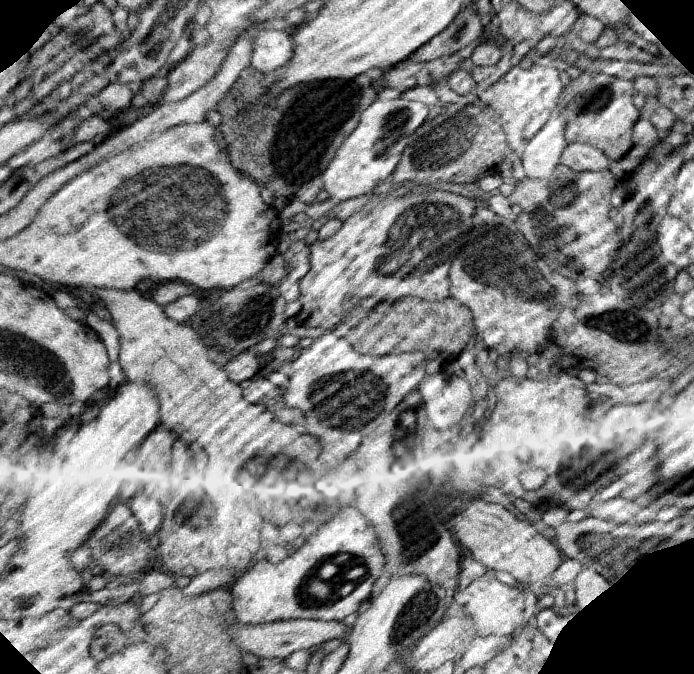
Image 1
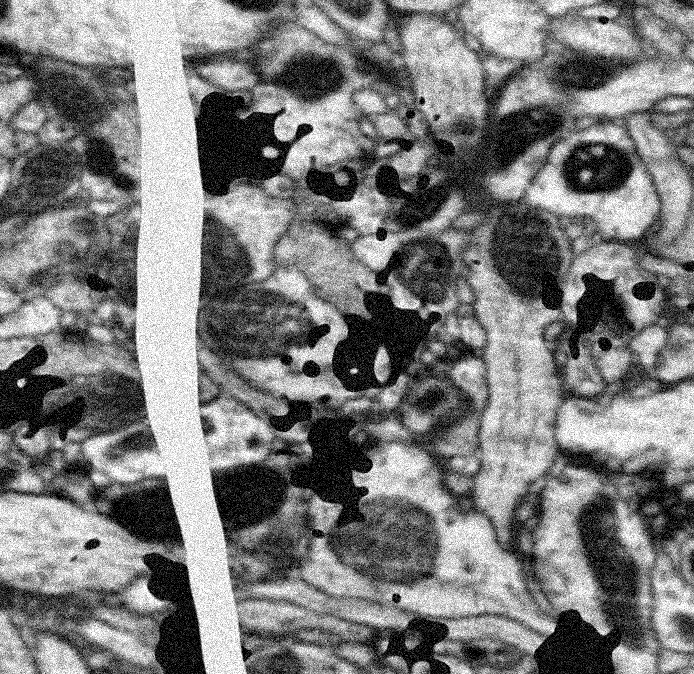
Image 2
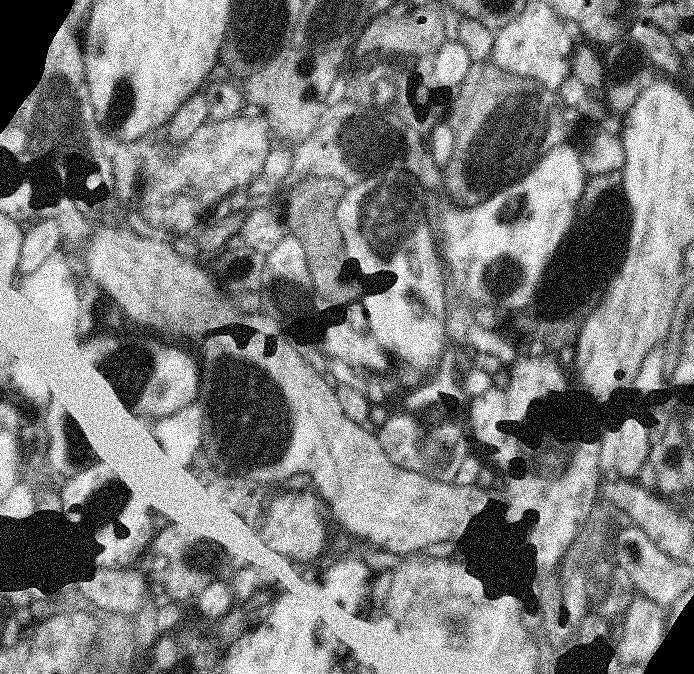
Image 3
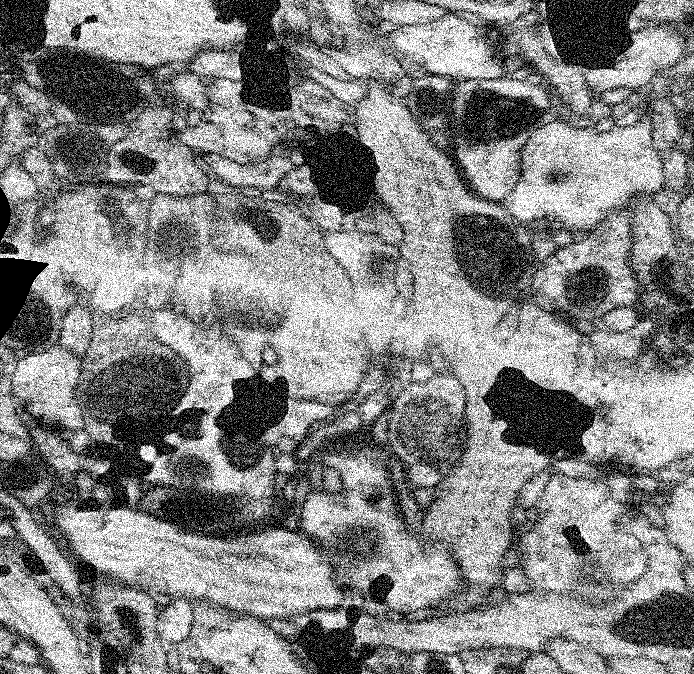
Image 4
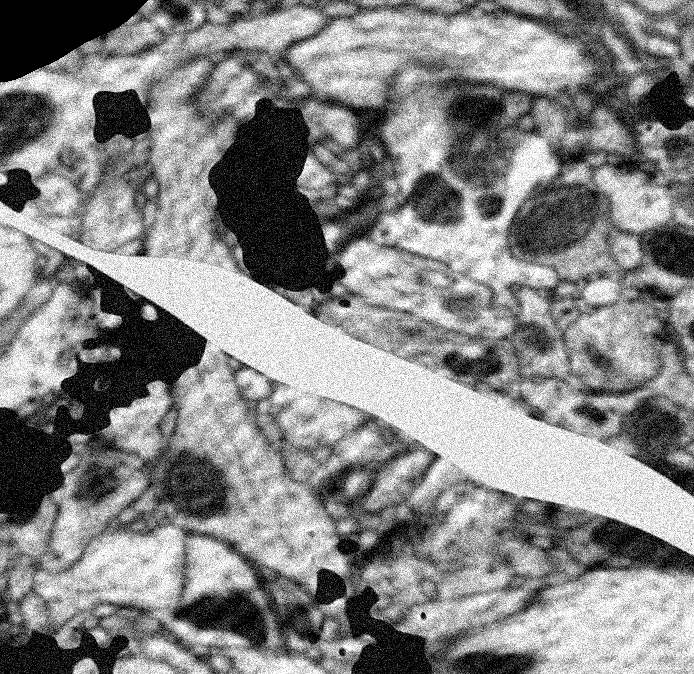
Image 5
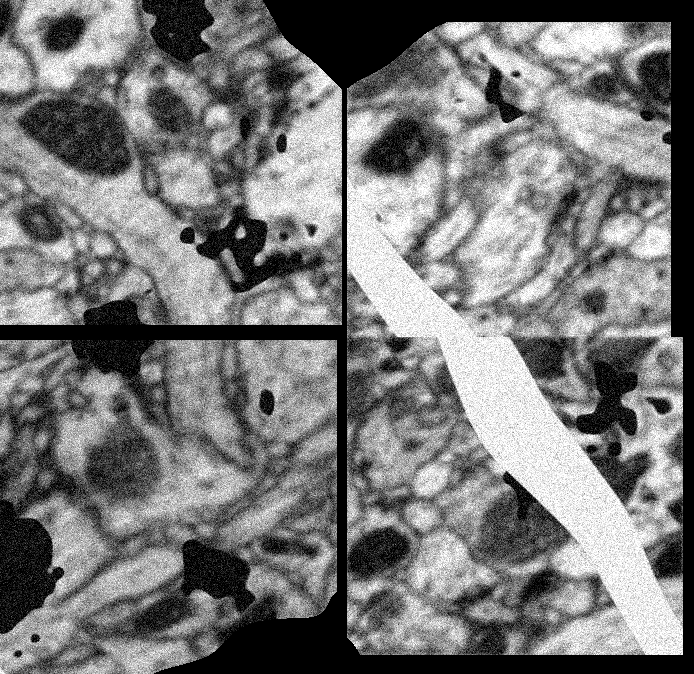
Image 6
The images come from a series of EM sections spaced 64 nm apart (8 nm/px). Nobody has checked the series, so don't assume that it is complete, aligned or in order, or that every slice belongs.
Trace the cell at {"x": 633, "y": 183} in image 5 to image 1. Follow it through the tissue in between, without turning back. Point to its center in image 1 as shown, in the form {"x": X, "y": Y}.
{"x": 523, "y": 100}

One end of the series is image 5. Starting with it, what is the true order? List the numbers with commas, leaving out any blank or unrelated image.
5, 4, 6, 3, 2, 1

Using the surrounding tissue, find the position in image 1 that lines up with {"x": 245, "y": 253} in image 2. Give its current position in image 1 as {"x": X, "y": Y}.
{"x": 481, "y": 282}

